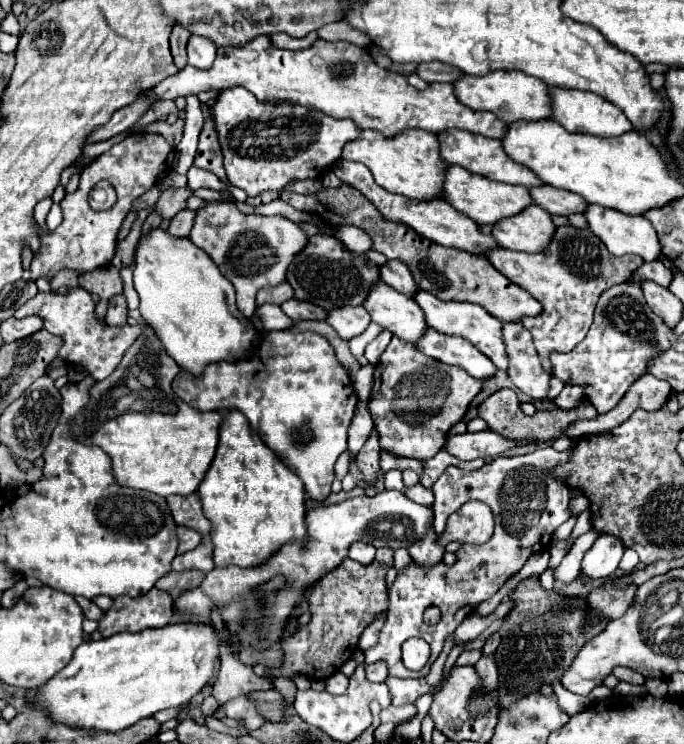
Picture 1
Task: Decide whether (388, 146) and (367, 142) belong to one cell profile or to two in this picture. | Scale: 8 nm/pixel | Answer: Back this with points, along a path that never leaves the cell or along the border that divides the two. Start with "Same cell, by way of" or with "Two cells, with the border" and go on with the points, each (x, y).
Same cell, by way of (365, 149)

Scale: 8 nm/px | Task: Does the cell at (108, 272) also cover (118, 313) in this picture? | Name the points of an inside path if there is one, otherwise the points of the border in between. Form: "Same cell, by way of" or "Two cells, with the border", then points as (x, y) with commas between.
Two cells, with the border (105, 321), (106, 314), (108, 313), (108, 300), (110, 300), (111, 297), (122, 295)

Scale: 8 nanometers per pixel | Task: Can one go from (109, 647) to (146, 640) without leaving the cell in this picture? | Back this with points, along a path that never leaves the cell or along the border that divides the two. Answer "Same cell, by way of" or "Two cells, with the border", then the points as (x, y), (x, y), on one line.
Same cell, by way of (110, 646)

